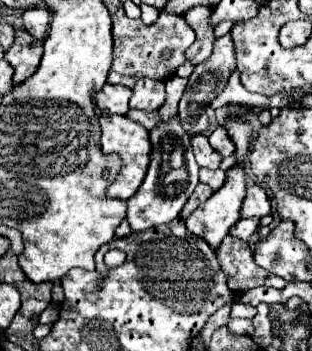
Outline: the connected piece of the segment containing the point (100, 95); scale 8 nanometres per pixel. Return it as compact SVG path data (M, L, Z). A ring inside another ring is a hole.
M106 83L100 91L94 93L96 105L110 115L126 115L128 113L128 99L132 91L124 85L110 85Z

